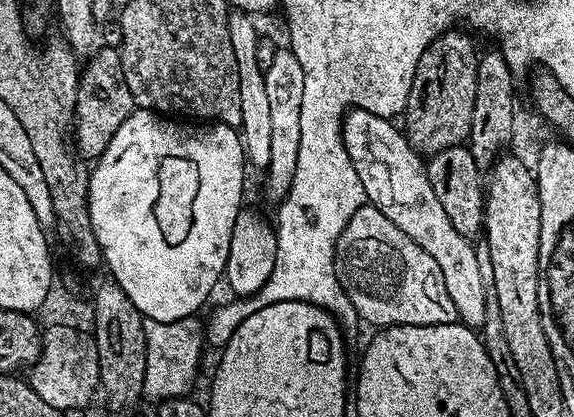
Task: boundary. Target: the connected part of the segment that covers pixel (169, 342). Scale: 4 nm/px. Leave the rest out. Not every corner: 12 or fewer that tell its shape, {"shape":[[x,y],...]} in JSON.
{"shape":[[194,316],[145,319],[147,399],[185,398],[202,362]]}

